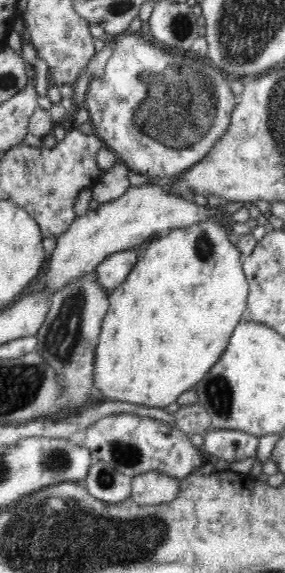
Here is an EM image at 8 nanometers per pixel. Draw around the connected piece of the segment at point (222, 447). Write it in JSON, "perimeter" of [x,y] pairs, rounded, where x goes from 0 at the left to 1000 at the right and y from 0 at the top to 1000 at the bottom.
{"perimeter":[[[744,747],[723,756],[705,784],[751,803],[772,799],[800,808],[821,808],[895,794],[905,784],[905,764],[842,750]]]}

